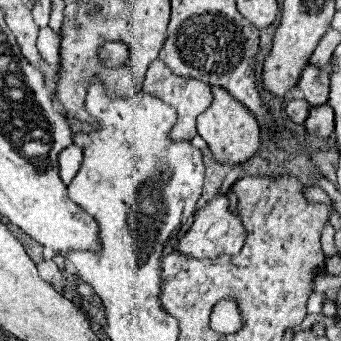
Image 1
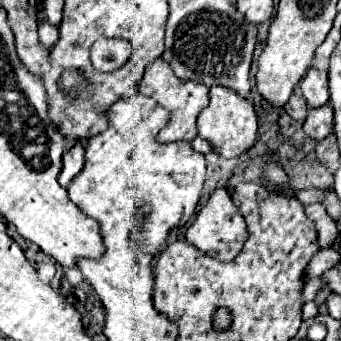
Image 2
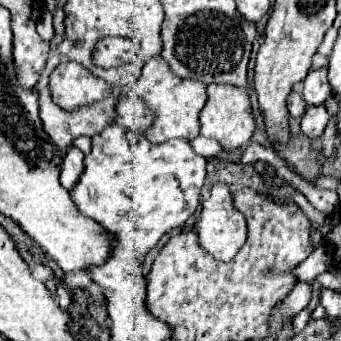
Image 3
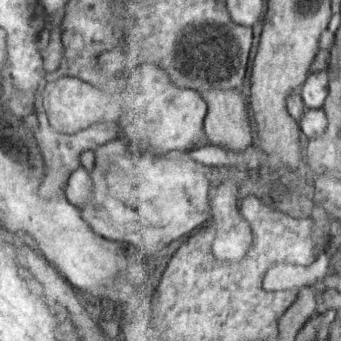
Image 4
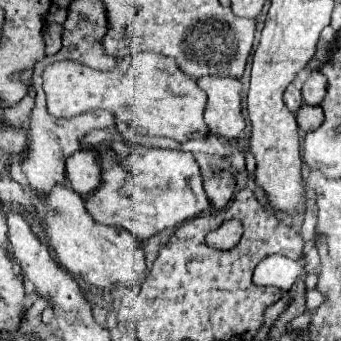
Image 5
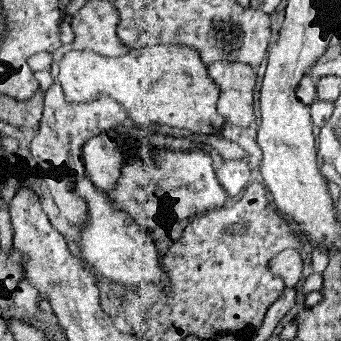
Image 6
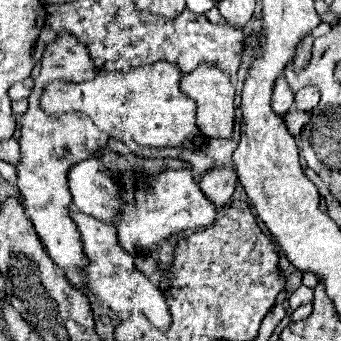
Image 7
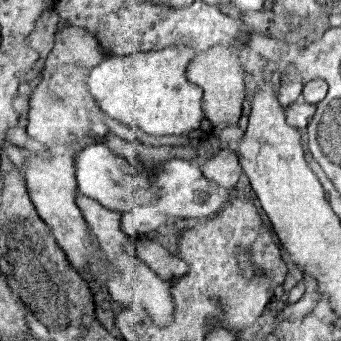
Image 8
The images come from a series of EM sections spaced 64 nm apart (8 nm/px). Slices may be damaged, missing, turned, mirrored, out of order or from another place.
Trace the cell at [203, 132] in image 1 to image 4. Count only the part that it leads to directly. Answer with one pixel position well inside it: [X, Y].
[227, 127]

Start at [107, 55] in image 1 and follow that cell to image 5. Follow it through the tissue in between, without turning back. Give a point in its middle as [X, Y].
[170, 10]

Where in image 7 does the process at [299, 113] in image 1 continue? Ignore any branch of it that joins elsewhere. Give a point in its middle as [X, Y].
[283, 97]

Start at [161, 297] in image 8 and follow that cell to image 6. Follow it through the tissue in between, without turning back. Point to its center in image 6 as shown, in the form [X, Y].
[116, 247]

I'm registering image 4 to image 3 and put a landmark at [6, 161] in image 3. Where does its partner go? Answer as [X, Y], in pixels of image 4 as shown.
[10, 181]

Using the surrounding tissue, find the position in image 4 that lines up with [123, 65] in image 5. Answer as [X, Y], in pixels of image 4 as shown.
[122, 79]

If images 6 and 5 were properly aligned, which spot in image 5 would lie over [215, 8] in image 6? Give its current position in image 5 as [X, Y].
[198, 14]

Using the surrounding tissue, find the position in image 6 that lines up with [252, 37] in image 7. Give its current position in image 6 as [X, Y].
[279, 24]

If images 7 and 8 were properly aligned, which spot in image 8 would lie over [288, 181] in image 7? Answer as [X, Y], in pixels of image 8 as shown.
[293, 173]

